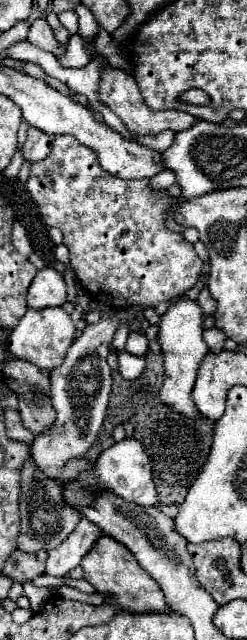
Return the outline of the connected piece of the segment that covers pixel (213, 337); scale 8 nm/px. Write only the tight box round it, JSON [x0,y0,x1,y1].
[204,328,228,352]

